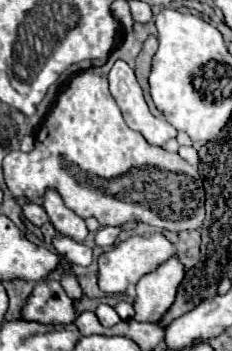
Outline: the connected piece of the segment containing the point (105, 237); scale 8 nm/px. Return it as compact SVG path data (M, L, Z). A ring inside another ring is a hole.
M104 226L104 228L100 228L100 230L96 232L94 242L96 242L96 246L106 248L106 246L112 246L112 244L116 242L118 234L120 234L120 228L118 228L118 226L114 226L114 228L112 228L112 226Z

